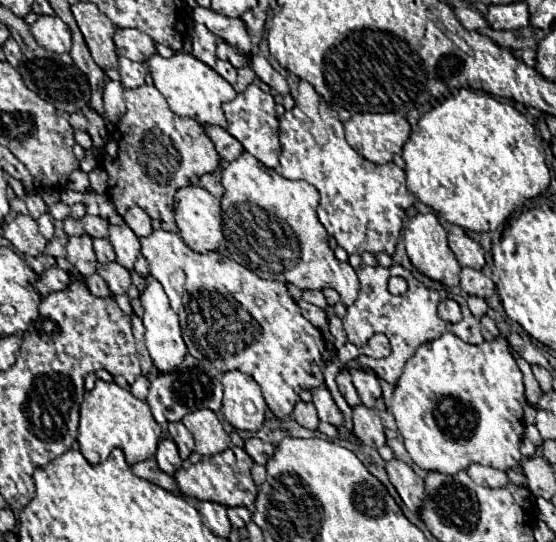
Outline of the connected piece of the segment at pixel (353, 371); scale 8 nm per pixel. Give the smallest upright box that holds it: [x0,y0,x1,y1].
[349,368,381,408]

